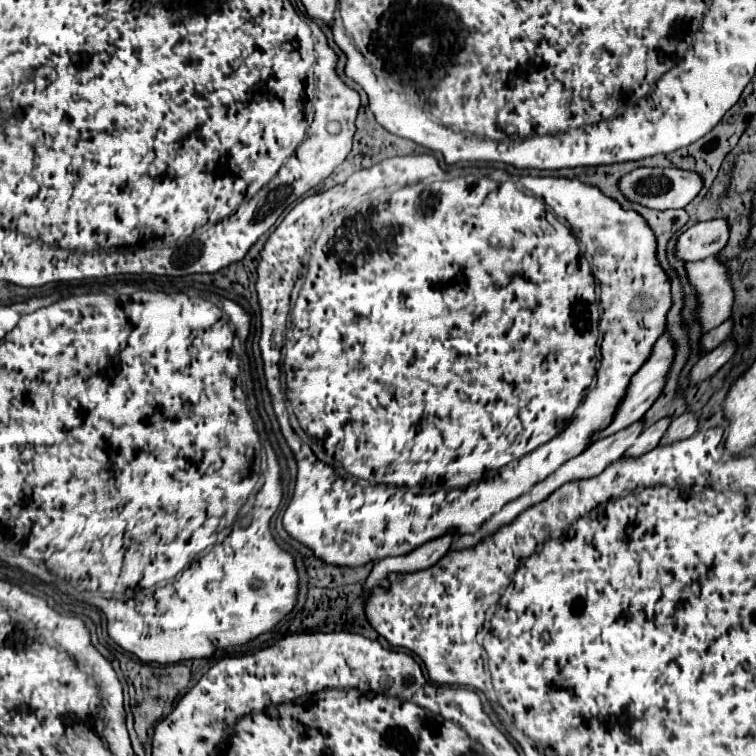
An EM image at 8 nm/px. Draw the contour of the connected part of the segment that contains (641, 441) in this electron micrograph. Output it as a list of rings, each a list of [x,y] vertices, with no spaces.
[[[666,417],[666,419],[660,419],[658,423],[654,423],[652,427],[644,429],[644,431],[640,433],[640,437],[636,439],[636,443],[624,453],[624,457],[640,457],[640,455],[652,451],[654,447],[658,447],[660,437],[666,433],[668,425],[670,425],[670,419]]]

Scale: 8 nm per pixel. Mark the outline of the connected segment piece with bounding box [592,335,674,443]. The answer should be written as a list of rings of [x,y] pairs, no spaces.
[[[662,335],[662,337],[654,343],[650,357],[644,361],[644,365],[642,365],[642,367],[634,373],[634,377],[630,379],[630,385],[628,385],[628,389],[626,389],[626,395],[624,395],[624,399],[620,401],[620,405],[616,407],[616,413],[614,413],[614,417],[612,417],[612,423],[610,423],[608,427],[604,427],[602,431],[594,433],[594,435],[592,435],[592,443],[598,441],[598,439],[602,439],[602,437],[610,437],[610,435],[622,431],[622,429],[626,429],[628,425],[632,425],[632,423],[636,423],[636,421],[640,421],[640,419],[644,417],[644,413],[650,409],[650,405],[658,399],[658,395],[660,395],[662,389],[664,389],[664,381],[666,381],[666,373],[668,373],[668,369],[670,369],[672,357],[674,357],[674,345],[672,345],[672,341],[670,341],[668,335]]]

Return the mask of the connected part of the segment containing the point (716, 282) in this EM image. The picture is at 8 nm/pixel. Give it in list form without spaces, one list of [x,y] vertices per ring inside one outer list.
[[[716,257],[684,263],[684,267],[688,283],[694,287],[698,299],[696,319],[702,333],[706,333],[732,315],[734,293],[728,281],[728,269]]]

